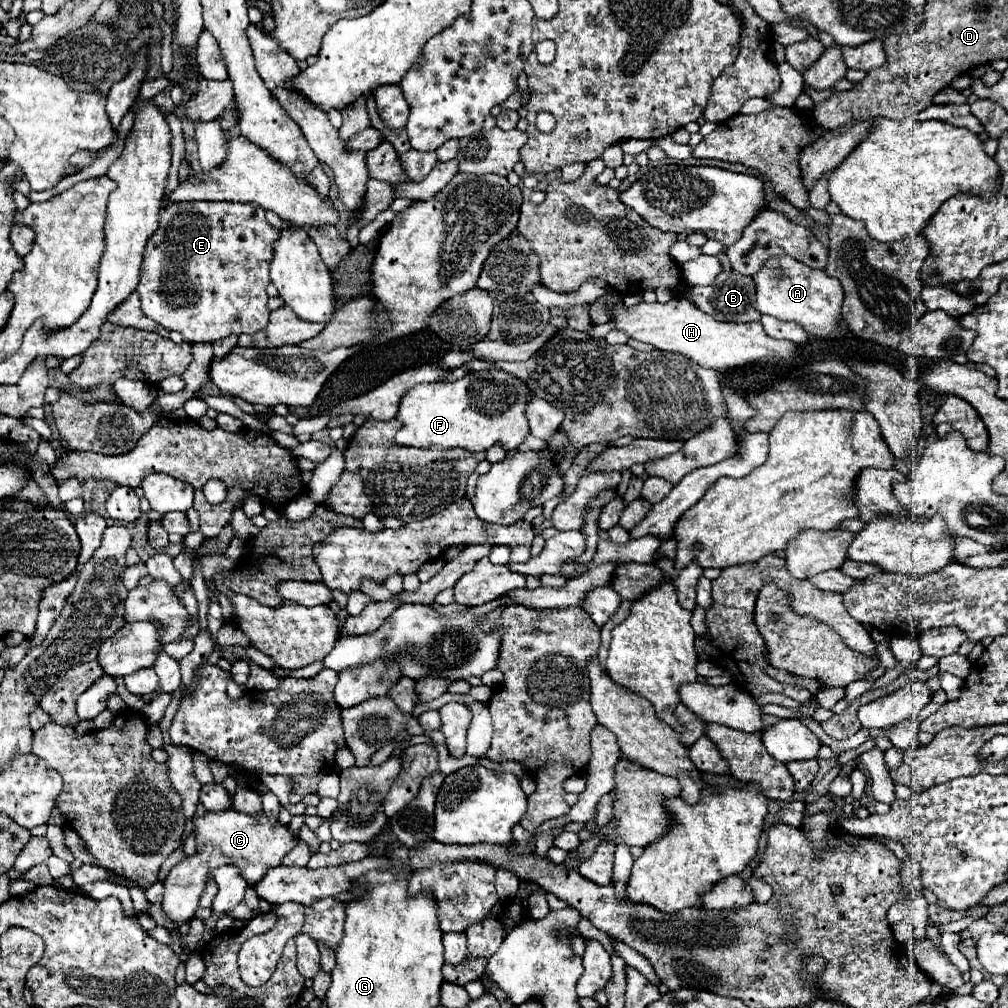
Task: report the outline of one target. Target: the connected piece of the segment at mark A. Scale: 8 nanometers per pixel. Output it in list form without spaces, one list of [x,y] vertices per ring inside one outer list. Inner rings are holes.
[[[791,256],[769,258],[763,264],[763,268],[753,276],[753,282],[757,288],[755,308],[761,314],[771,314],[779,320],[789,320],[789,322],[793,320],[817,338],[841,336],[837,322],[841,320],[843,288],[839,280],[829,278],[823,270],[803,266],[799,260]]]

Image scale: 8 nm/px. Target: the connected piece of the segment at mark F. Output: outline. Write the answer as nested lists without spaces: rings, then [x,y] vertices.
[[[503,370],[469,372],[453,384],[419,384],[401,398],[397,420],[401,428],[395,436],[399,446],[415,448],[465,448],[471,452],[489,450],[493,444],[503,444],[505,450],[515,450],[529,434],[525,418],[527,384]]]

